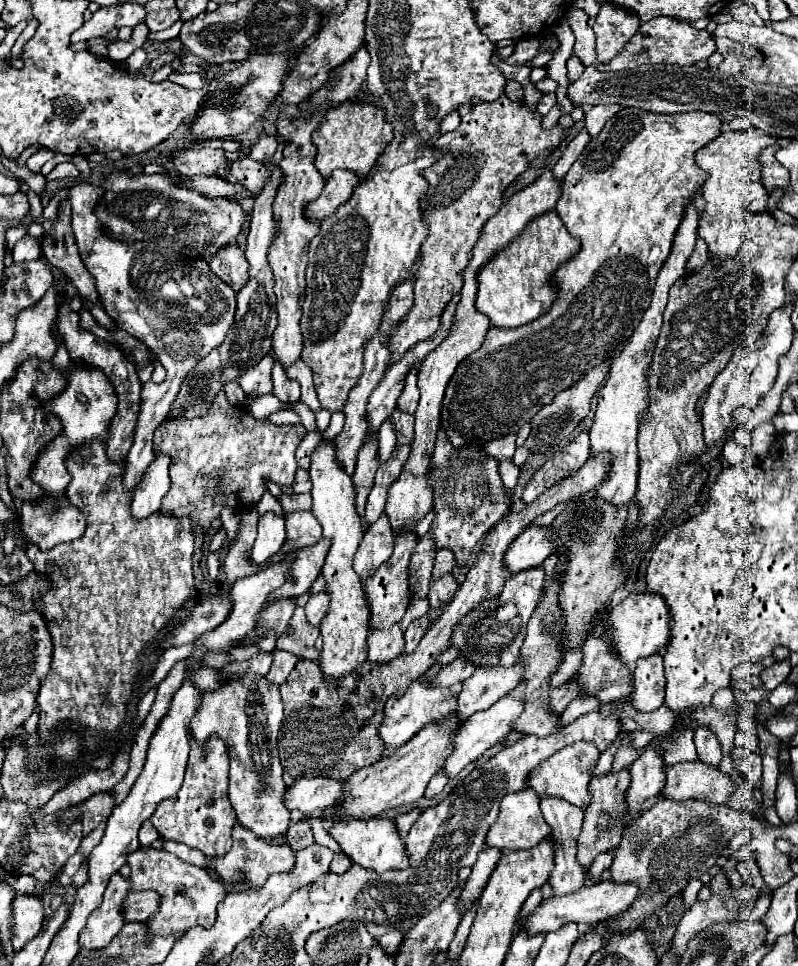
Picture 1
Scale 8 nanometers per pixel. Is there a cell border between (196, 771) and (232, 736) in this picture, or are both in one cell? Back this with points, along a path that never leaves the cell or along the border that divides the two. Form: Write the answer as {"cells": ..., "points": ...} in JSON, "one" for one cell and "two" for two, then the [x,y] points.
{"cells":"two","points":[[192,735],[202,749],[204,749],[210,737],[219,737],[227,745],[230,758],[228,797],[230,805],[236,814],[236,819]]}

